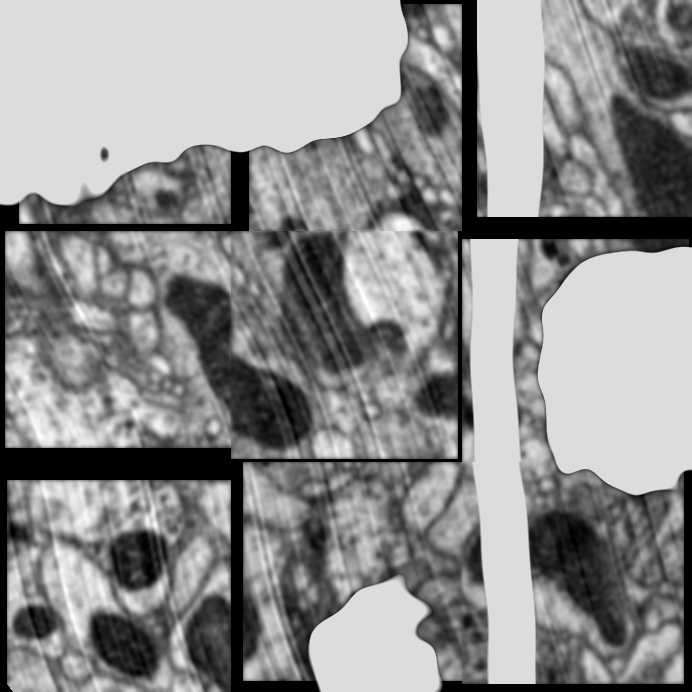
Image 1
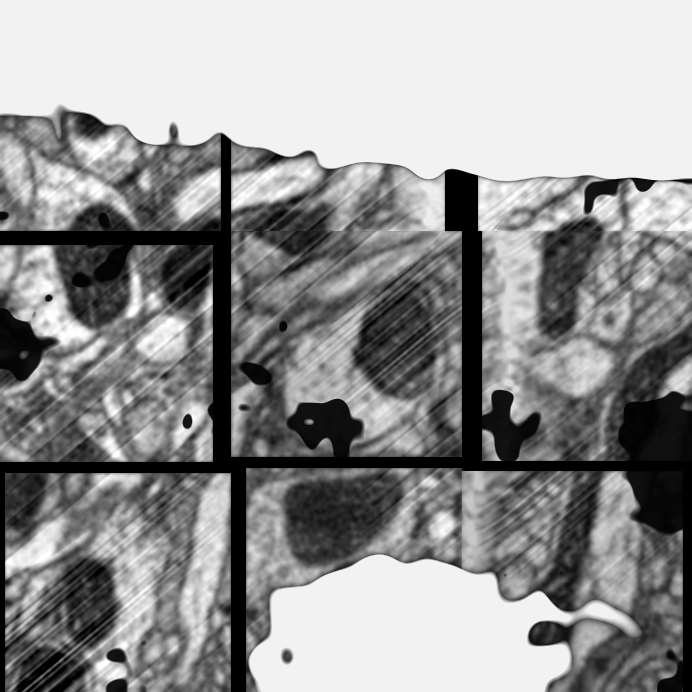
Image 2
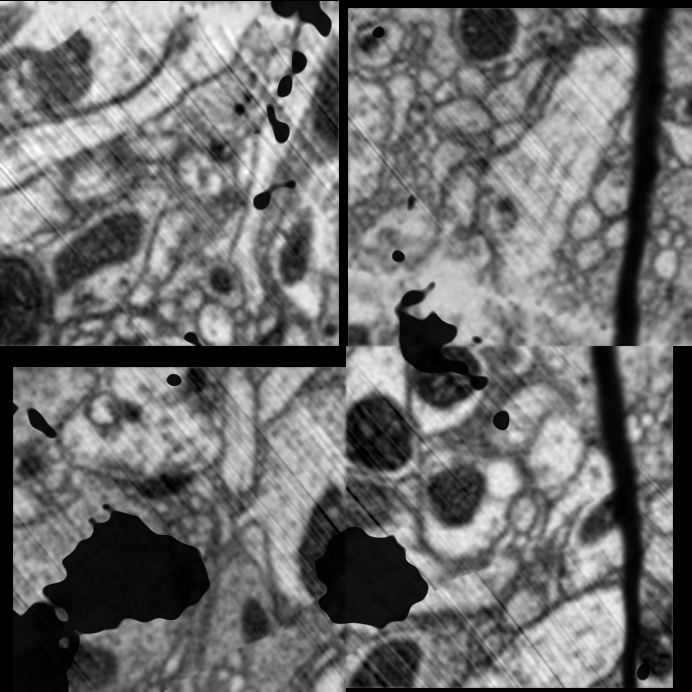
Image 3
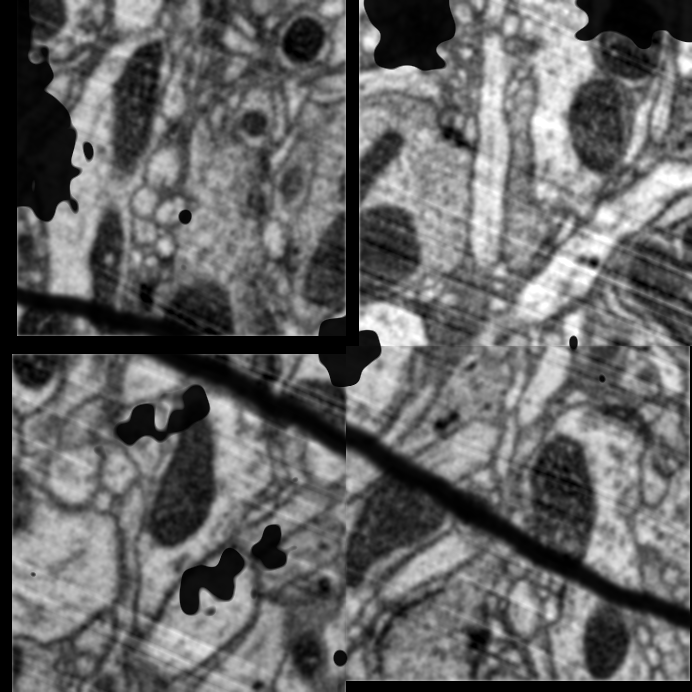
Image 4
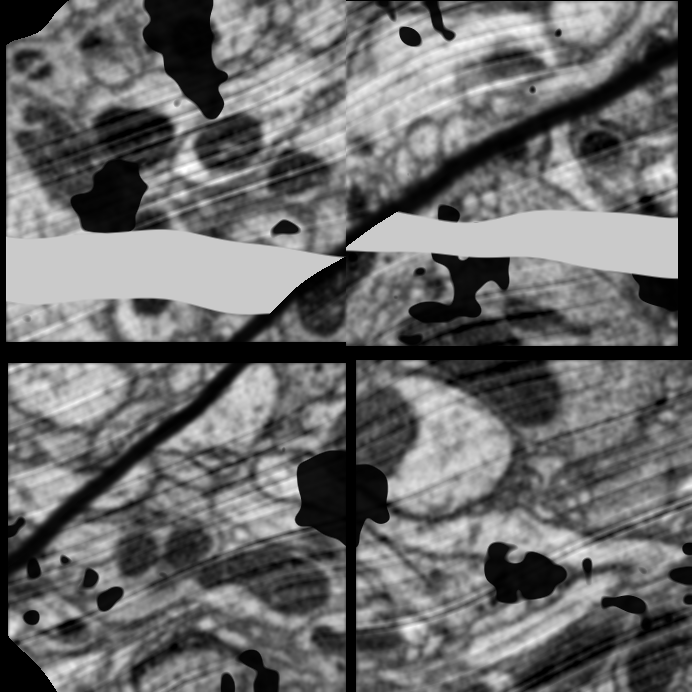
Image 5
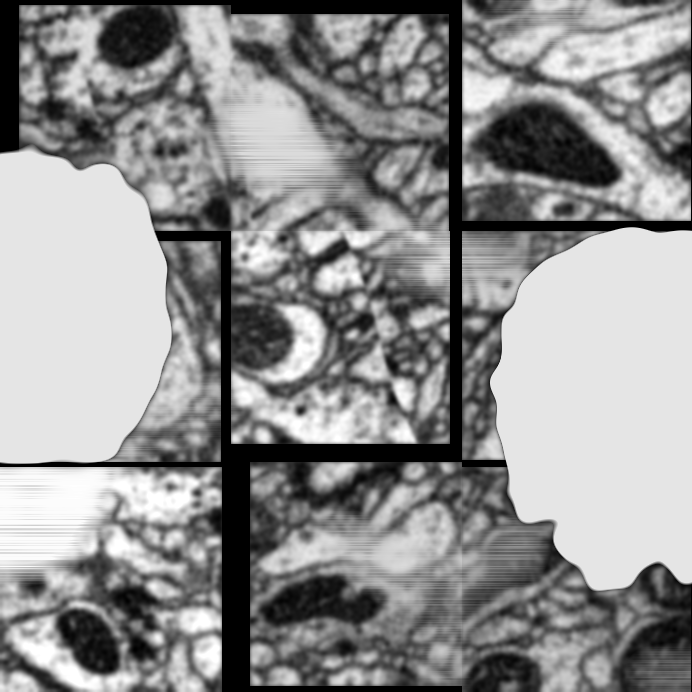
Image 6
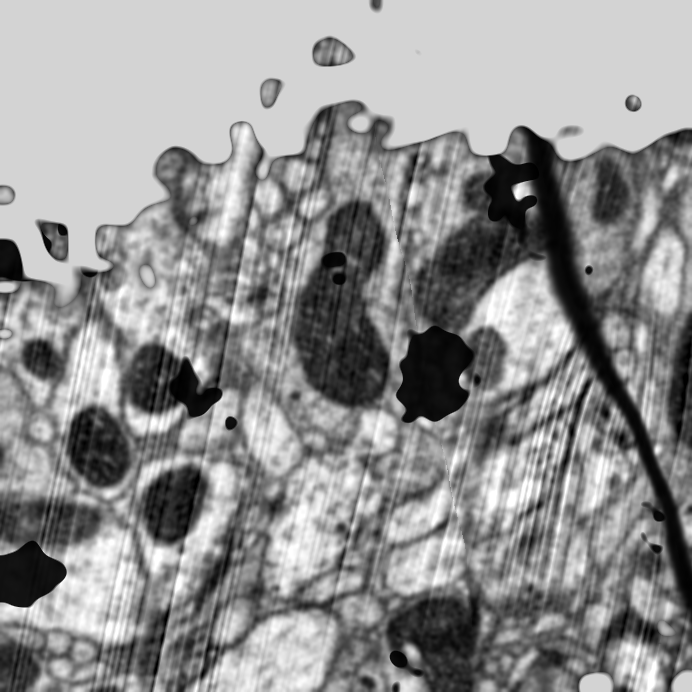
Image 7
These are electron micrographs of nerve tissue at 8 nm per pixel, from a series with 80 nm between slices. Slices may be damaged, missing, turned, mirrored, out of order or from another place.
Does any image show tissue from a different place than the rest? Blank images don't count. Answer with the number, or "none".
6

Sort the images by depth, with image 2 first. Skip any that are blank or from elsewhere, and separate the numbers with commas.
2, 4, 5, 3, 7, 1

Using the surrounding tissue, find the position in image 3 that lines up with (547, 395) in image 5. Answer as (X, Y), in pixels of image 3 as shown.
(106, 651)

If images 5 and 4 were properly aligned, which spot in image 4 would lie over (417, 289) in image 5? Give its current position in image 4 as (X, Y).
(277, 271)

